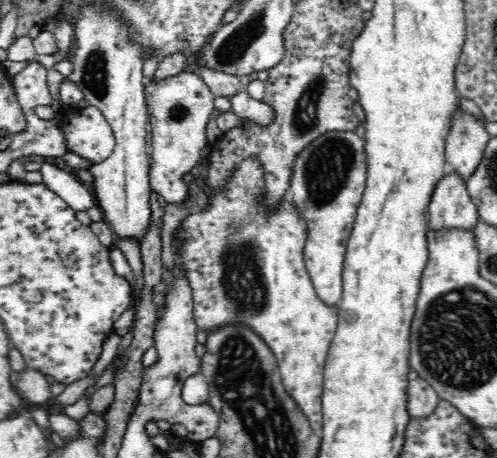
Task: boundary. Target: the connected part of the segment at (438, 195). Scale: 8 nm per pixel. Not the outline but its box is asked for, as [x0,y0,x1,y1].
[427,168,479,230]

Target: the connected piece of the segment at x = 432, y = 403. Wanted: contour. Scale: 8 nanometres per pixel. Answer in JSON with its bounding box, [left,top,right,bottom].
[406,377,440,419]

